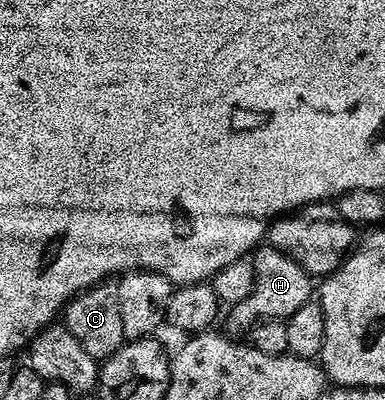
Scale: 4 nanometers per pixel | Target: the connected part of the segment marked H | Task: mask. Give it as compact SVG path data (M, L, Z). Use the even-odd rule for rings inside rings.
M267 244L261 245L251 255L250 261L252 267L256 269L256 283L250 296L246 296L246 300L242 300L227 311L229 313L229 331L227 330L227 333L232 336L251 335L252 329L259 322L286 320L290 316L294 316L294 312L298 312L298 308L302 308L314 298L313 277L305 273L294 260L290 260L288 256L278 252L278 248Z

